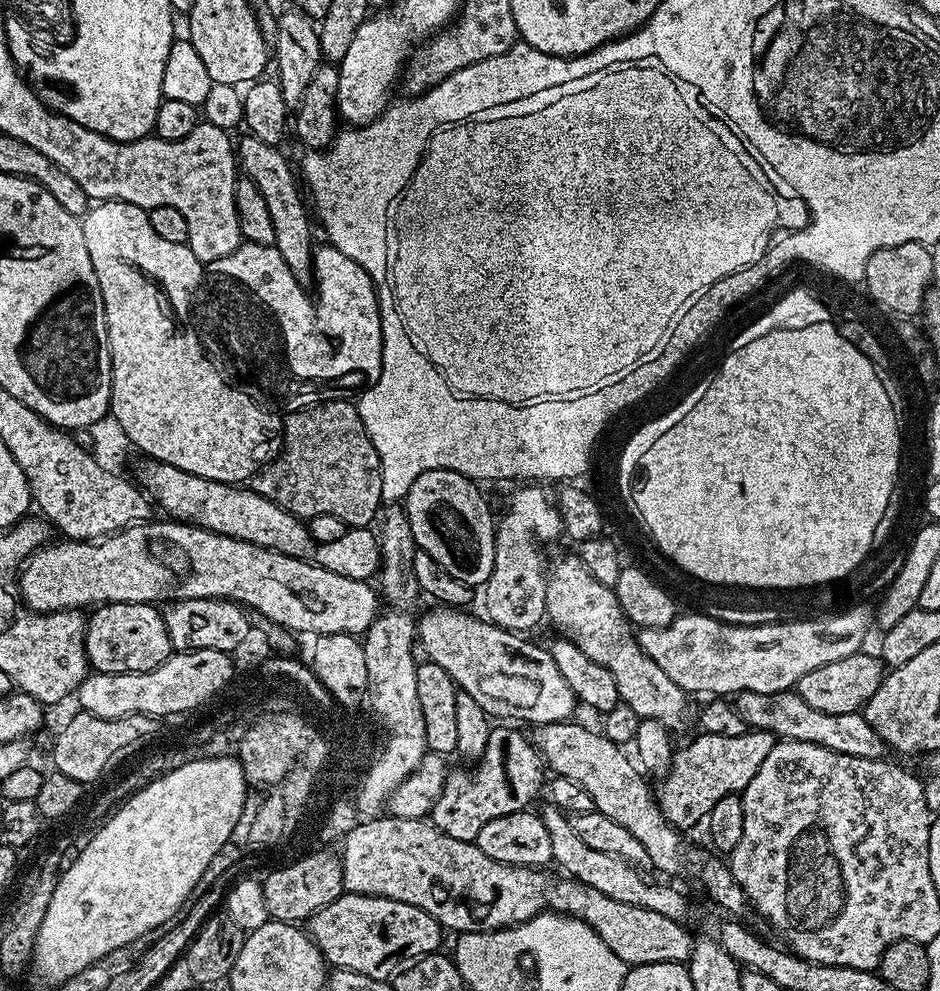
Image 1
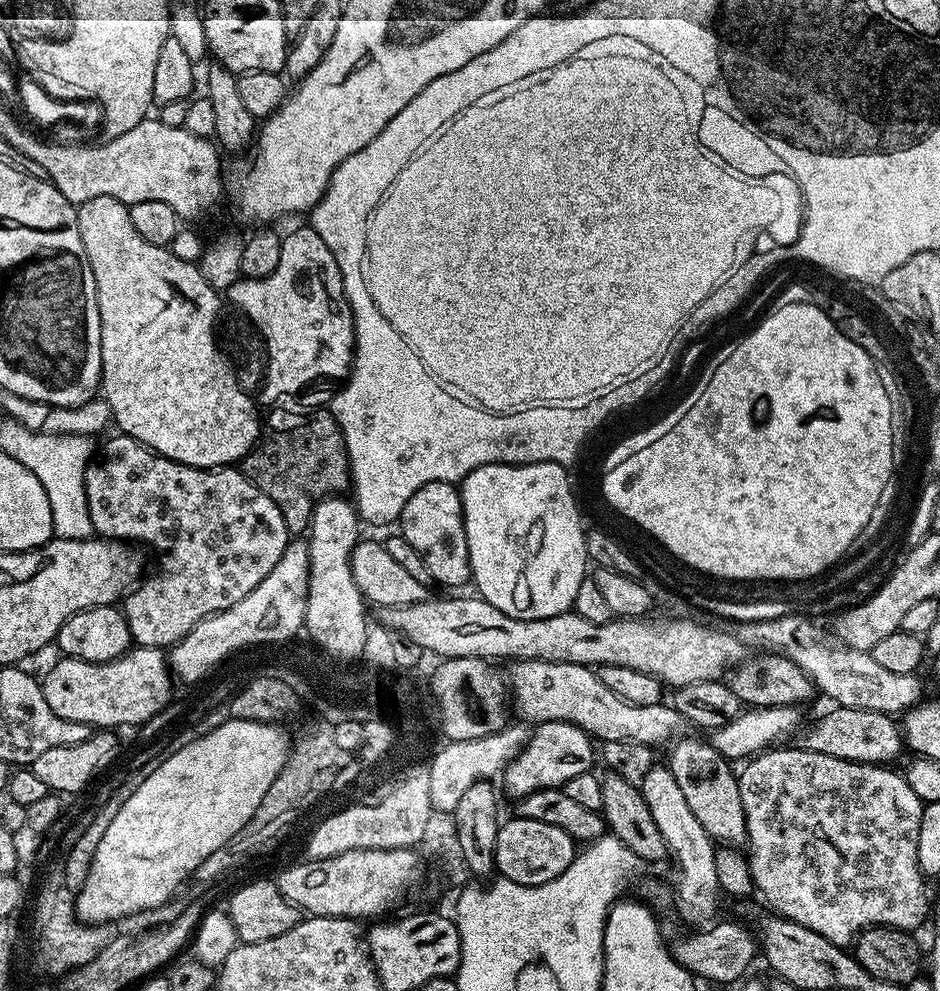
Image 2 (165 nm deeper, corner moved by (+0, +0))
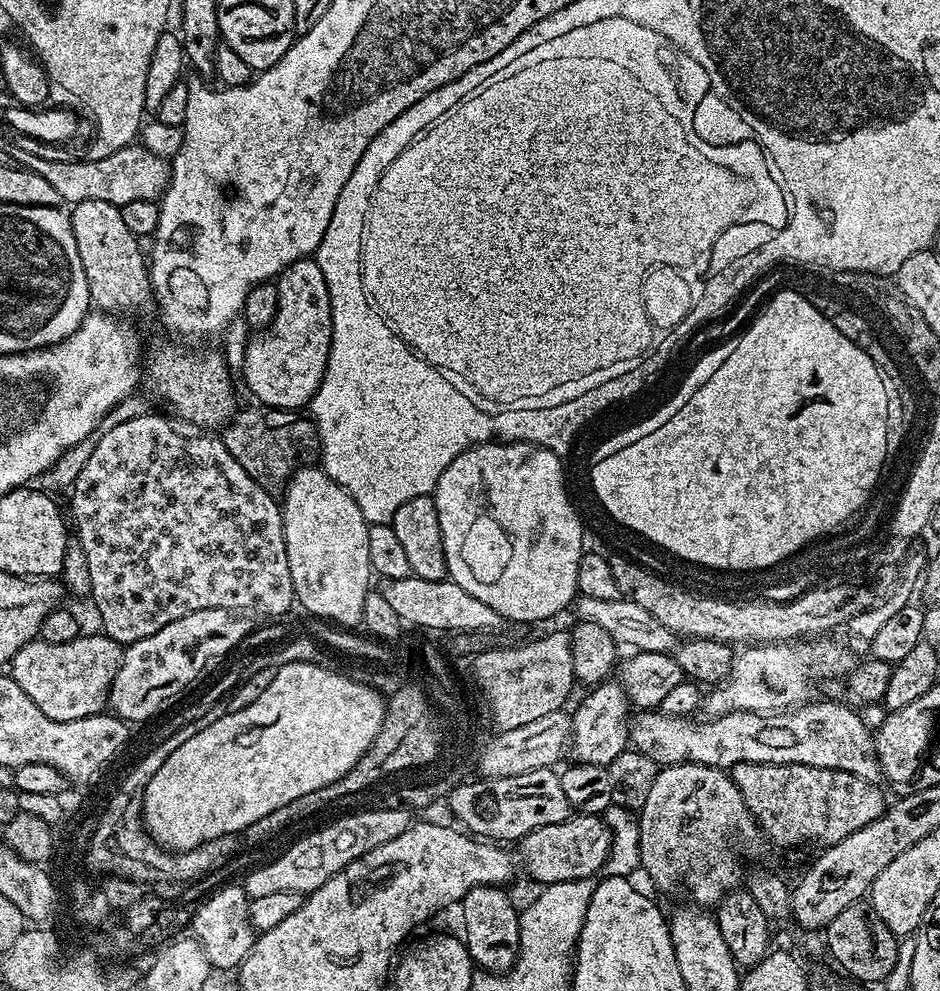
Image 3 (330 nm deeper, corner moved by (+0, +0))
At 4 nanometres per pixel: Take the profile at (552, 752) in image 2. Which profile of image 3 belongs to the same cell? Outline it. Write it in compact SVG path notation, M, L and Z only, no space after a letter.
M609 678L597 684L580 705L571 713L572 738L570 756L577 764L607 766L618 758L630 744L630 701L624 688L615 679Z

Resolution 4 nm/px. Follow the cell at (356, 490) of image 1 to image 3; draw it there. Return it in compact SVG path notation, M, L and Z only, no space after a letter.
M241 407L224 425L222 439L226 450L234 454L234 462L238 462L254 482L269 490L280 490L299 468L311 465L319 457L320 434L311 419L299 411L255 407Z

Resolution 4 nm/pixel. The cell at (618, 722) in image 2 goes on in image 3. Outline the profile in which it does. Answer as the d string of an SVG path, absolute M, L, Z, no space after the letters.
M819 700L775 714L731 712L725 716L704 718L701 724L695 724L697 721L687 716L667 716L665 712L659 710L640 710L630 720L630 744L635 751L654 758L658 766L690 763L731 770L736 764L742 762L801 764L815 768L842 770L863 780L879 781L882 773L876 757L873 729L871 727L868 729L864 725L864 720L855 712L857 711L855 707L847 708L836 700Z

